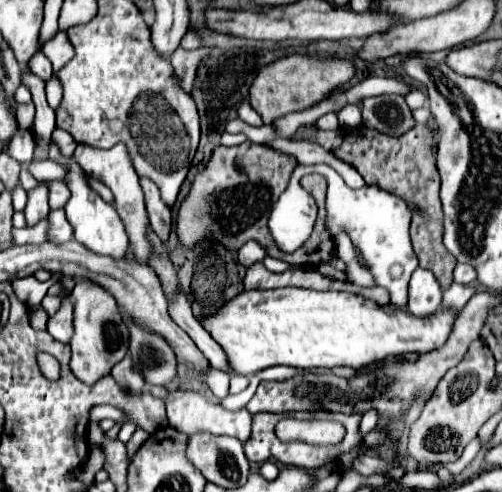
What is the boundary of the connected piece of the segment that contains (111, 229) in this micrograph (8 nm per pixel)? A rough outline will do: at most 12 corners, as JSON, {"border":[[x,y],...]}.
{"border":[[51,144],[49,160],[69,168],[65,206],[75,240],[99,256],[129,250],[119,214],[87,186],[75,158]]}

